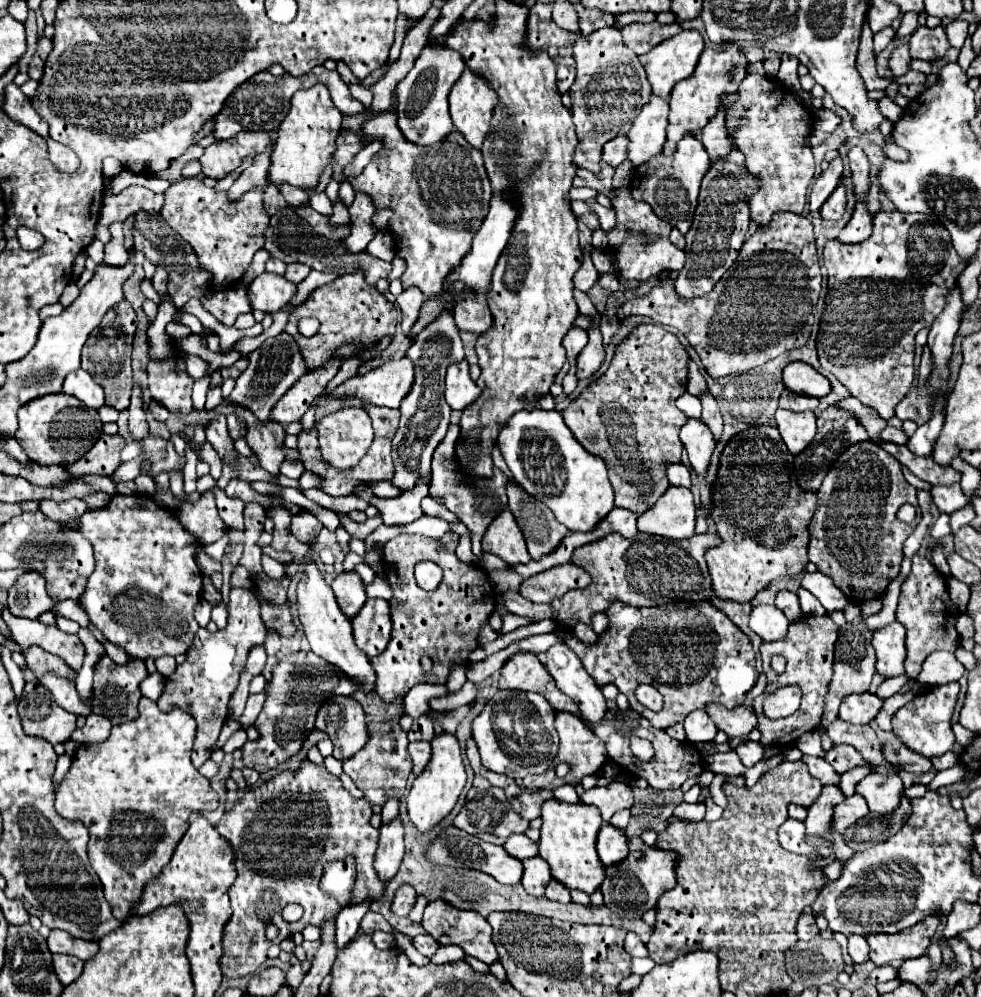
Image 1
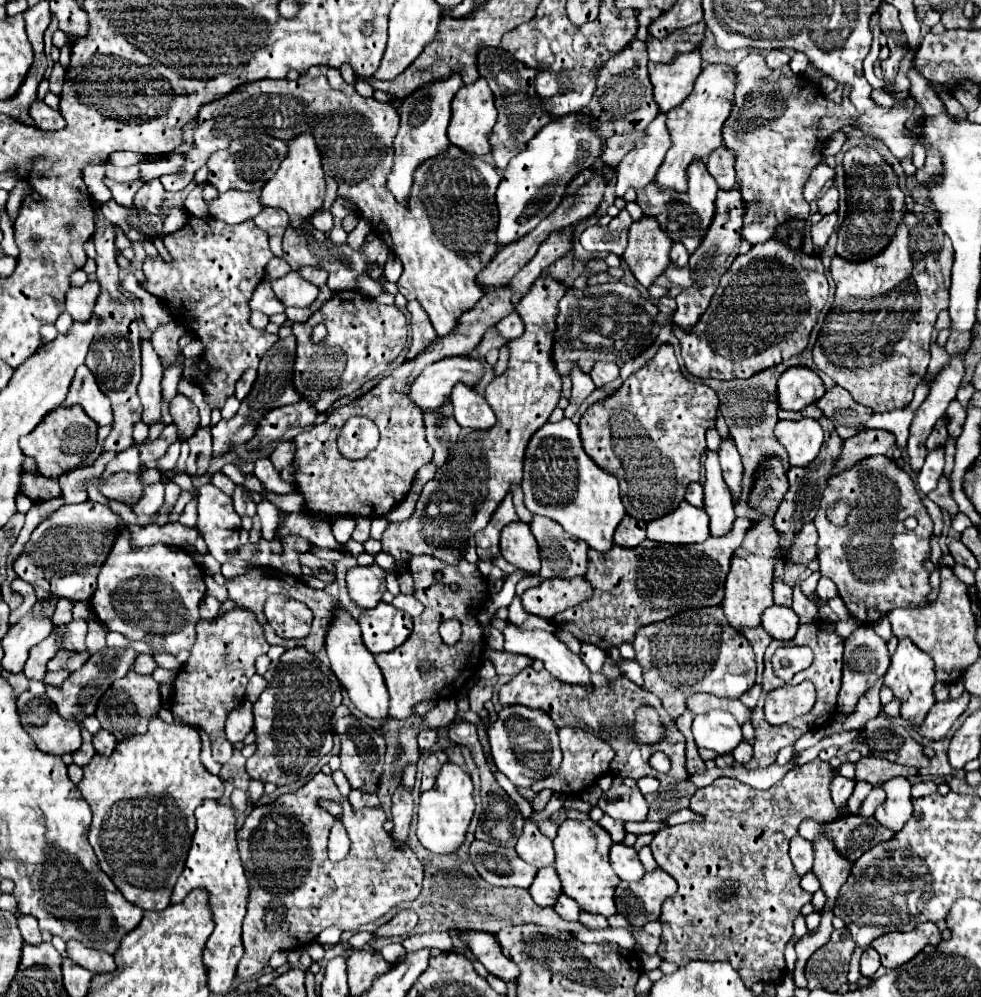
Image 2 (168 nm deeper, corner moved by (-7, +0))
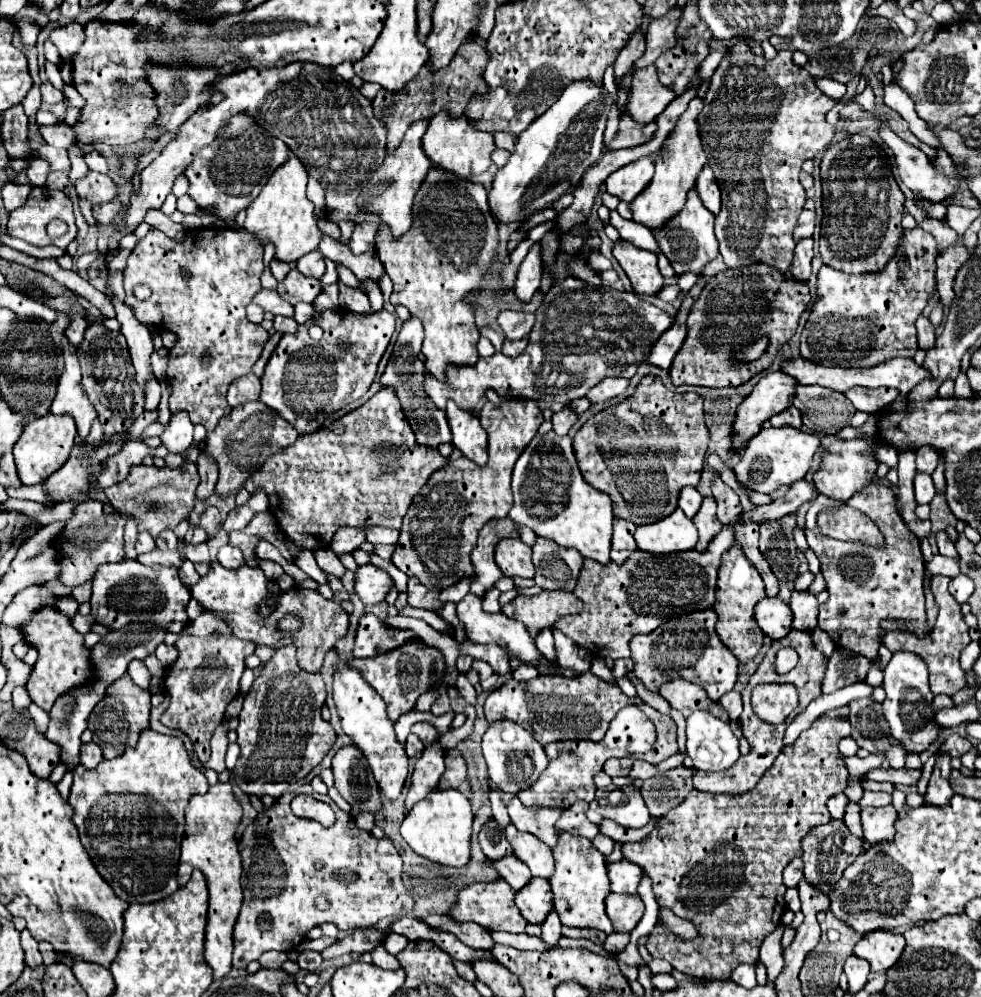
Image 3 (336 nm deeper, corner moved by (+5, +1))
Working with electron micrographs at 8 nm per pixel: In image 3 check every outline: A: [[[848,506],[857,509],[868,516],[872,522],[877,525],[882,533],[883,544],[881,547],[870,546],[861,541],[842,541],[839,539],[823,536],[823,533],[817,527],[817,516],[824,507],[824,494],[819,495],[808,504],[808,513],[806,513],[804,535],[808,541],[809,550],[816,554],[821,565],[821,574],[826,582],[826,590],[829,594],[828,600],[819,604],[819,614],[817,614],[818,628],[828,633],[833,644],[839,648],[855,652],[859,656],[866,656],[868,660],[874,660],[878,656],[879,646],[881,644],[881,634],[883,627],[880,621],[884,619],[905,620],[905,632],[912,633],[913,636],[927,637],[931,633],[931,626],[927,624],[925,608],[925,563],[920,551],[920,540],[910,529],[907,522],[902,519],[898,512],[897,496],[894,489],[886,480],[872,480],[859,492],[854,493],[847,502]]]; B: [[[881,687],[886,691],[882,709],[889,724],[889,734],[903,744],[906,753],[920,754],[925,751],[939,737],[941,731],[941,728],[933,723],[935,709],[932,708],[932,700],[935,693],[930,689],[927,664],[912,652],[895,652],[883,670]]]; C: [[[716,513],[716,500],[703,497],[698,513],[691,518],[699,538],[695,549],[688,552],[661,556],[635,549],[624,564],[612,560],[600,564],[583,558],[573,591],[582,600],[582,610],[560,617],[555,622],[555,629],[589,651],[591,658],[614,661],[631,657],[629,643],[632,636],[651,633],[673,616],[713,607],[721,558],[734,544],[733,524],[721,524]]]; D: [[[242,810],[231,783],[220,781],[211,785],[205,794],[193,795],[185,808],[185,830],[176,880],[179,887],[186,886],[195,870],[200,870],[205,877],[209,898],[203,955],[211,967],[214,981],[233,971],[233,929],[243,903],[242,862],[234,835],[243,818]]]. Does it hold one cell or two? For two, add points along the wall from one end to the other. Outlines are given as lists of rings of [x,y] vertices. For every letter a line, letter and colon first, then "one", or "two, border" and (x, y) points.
A: one
B: one
C: two, border (723, 524), (704, 550), (694, 550)
D: one

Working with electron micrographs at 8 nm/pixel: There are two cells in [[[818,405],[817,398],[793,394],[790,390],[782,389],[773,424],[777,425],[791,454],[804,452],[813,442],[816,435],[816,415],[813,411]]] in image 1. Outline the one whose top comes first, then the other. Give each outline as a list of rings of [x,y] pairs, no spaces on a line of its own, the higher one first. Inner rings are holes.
[[[782,389],[781,397],[779,397],[778,401],[778,408],[793,412],[814,411],[818,405],[819,399],[793,394],[787,389]]]
[[[778,408],[774,414],[780,436],[793,455],[808,448],[816,435],[816,417],[813,411],[793,412]]]

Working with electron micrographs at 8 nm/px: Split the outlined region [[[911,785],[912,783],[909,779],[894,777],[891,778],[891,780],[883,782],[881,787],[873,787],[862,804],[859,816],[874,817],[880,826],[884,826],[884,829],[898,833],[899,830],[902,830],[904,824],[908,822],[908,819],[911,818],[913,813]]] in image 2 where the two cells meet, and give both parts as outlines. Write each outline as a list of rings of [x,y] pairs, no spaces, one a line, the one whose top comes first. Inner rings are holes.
[[[894,777],[881,784],[886,791],[886,801],[874,811],[873,817],[884,829],[898,833],[913,813],[909,779]]]
[[[873,787],[872,791],[868,793],[864,803],[860,809],[860,815],[862,817],[873,817],[874,811],[878,806],[882,805],[886,801],[886,791],[882,787]]]

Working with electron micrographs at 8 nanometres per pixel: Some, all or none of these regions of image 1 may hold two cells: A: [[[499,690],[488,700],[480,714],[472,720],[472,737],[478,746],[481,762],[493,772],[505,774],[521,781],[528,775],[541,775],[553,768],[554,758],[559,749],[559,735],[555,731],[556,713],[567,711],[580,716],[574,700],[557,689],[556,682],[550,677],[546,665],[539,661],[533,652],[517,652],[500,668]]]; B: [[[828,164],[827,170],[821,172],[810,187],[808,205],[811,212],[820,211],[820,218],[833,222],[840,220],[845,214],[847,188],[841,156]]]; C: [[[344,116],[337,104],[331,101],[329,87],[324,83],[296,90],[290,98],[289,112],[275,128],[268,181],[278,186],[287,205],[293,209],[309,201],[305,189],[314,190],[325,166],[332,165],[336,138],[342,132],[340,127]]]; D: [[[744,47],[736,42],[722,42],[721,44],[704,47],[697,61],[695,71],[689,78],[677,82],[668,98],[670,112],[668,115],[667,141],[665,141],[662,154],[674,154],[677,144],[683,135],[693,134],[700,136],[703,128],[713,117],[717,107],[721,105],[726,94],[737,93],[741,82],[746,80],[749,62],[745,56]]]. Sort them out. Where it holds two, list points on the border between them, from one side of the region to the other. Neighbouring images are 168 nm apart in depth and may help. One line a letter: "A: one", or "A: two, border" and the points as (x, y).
A: two, border (499, 689), (536, 691), (544, 697), (556, 712)
B: two, border (843, 178), (820, 206), (820, 210)
C: two, border (277, 185), (282, 181), (288, 181), (292, 185), (297, 185), (304, 189)
D: one

